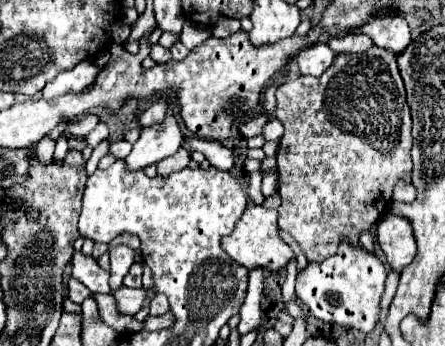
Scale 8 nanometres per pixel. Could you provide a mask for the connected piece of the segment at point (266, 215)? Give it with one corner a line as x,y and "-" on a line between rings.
247,206
243,218
237,222
235,232
231,236
225,236
221,240
223,250
241,266
245,266
247,270
255,270
255,268
263,268
269,272
281,272
293,258
295,252
291,250
291,246
287,246
281,236
279,236
279,224
277,224
277,210
267,210
263,206

